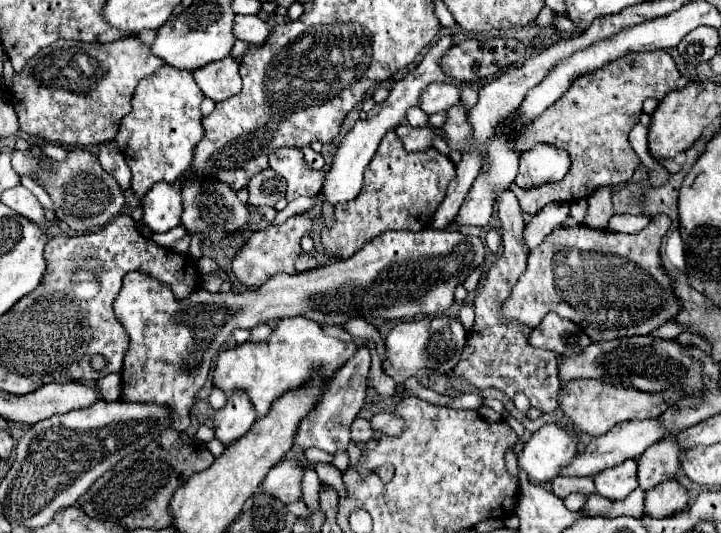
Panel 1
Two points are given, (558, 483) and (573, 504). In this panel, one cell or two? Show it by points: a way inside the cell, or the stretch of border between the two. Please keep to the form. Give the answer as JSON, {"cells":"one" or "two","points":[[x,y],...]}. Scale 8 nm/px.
{"cells":"two","points":[[563,499],[565,497],[568,497],[570,494],[573,494],[574,492],[586,493],[589,495]]}

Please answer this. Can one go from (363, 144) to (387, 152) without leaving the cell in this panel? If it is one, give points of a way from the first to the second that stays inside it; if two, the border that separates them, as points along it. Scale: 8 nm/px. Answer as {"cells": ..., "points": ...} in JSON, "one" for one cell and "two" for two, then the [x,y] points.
{"cells":"two","points":[[334,206],[354,201],[361,194],[366,166],[374,157],[381,139],[389,130],[395,129]]}

